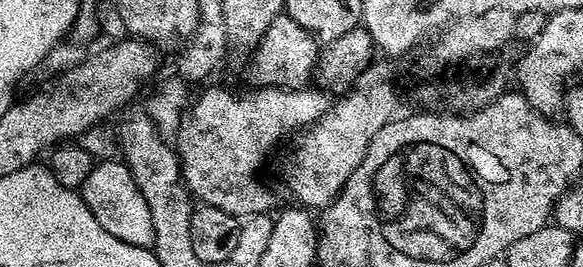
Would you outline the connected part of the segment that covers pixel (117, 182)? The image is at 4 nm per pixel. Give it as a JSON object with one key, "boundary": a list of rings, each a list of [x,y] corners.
{"boundary":[[[100,159],[93,164],[89,178],[78,190],[78,196],[88,212],[94,215],[94,219],[98,223],[102,223],[102,227],[106,231],[110,231],[110,235],[114,239],[118,239],[122,245],[133,245],[147,250],[149,247],[154,246],[154,219],[150,215],[146,195],[142,195],[142,191],[138,191],[138,183],[134,183],[134,175],[130,175],[130,171],[123,160],[112,160]]]}

